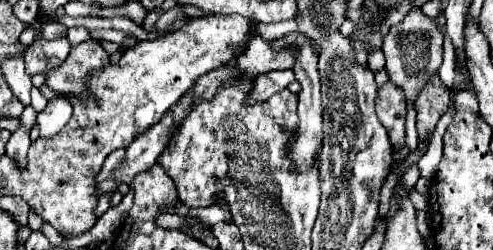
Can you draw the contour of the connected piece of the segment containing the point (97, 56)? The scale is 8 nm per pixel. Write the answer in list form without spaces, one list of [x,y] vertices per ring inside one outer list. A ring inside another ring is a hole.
[[[86,40],[72,46],[68,58],[54,70],[46,72],[46,84],[56,92],[72,92],[76,96],[86,96],[86,76],[88,72],[104,66],[104,48],[100,42]]]

